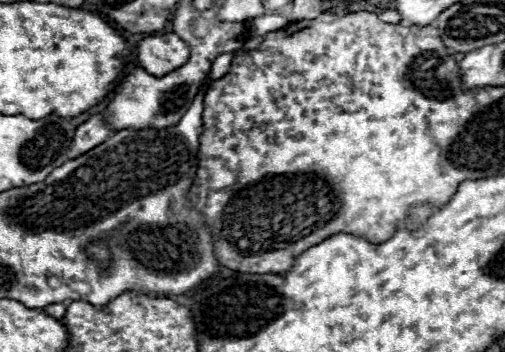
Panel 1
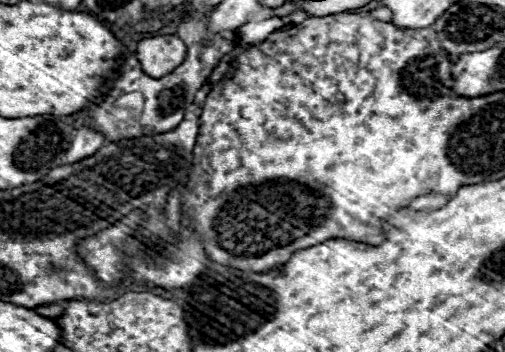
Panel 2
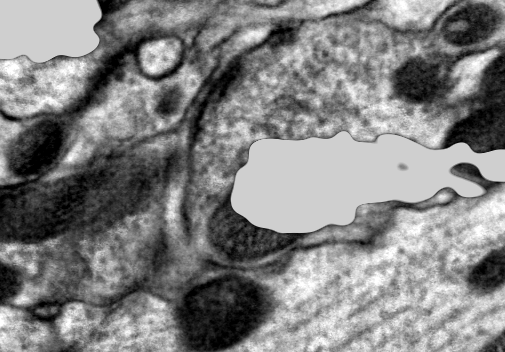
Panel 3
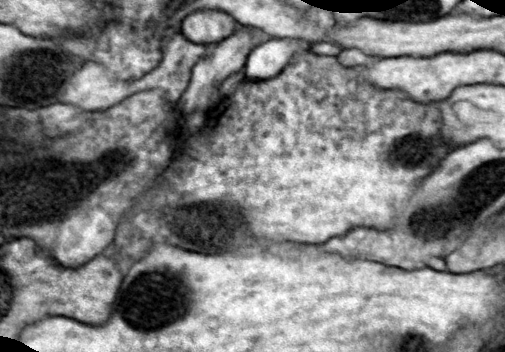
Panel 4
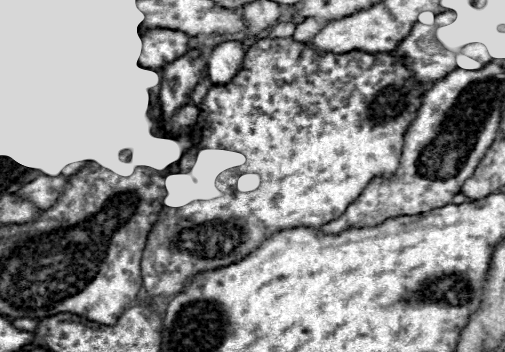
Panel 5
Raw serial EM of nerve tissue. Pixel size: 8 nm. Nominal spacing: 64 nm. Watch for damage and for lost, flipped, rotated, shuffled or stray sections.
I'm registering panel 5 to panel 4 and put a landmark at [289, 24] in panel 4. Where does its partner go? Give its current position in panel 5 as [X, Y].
[236, 20]

